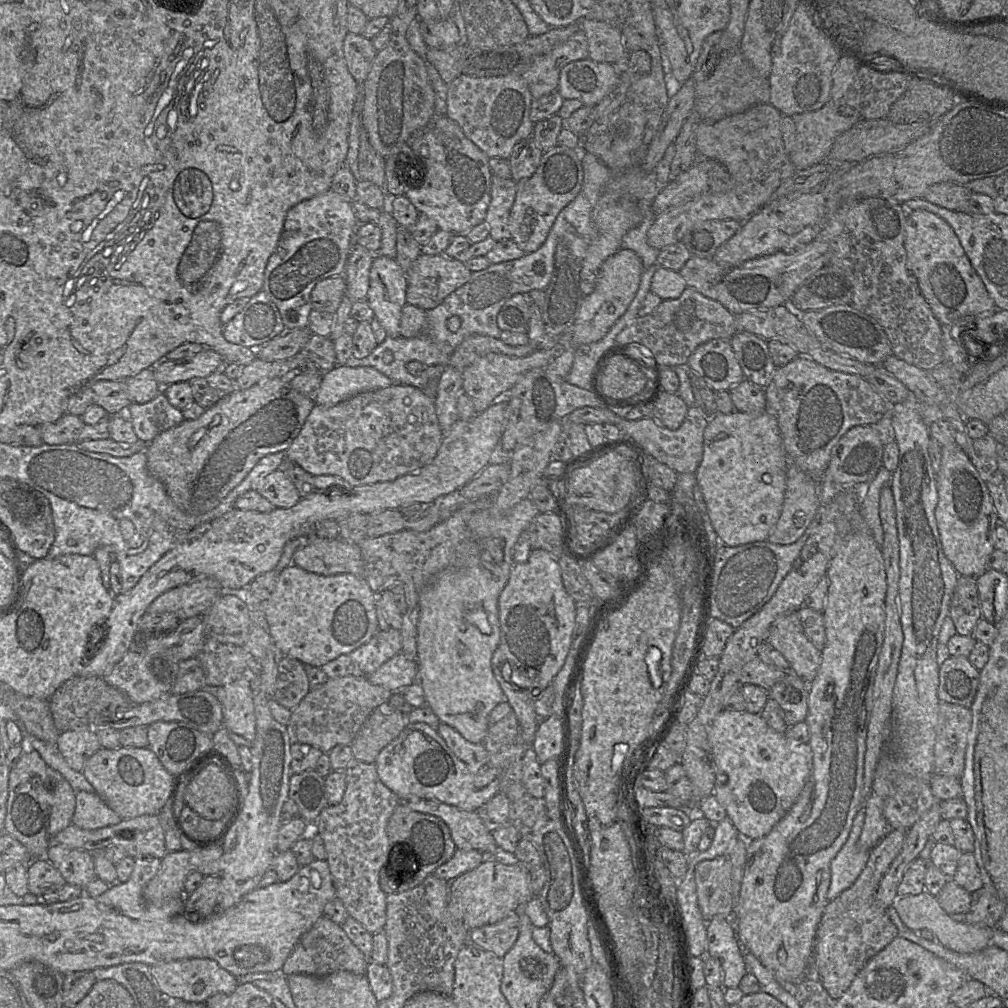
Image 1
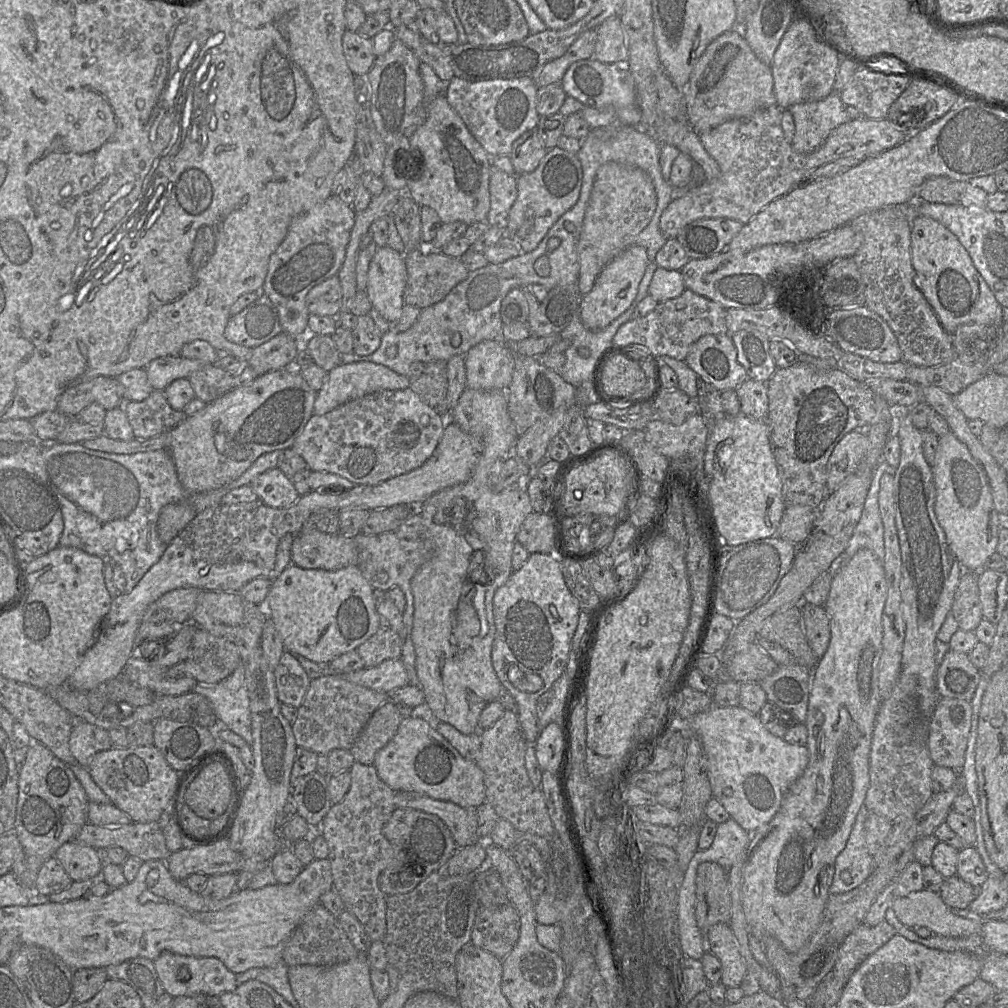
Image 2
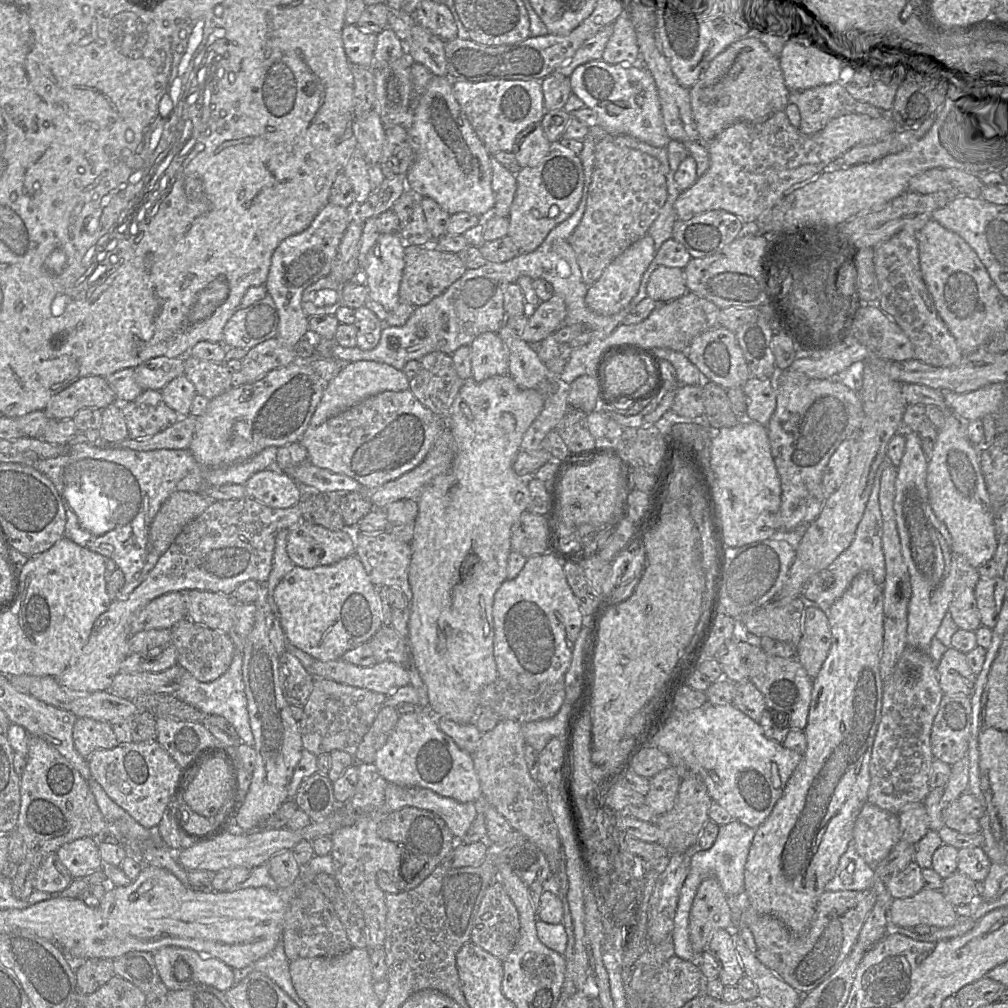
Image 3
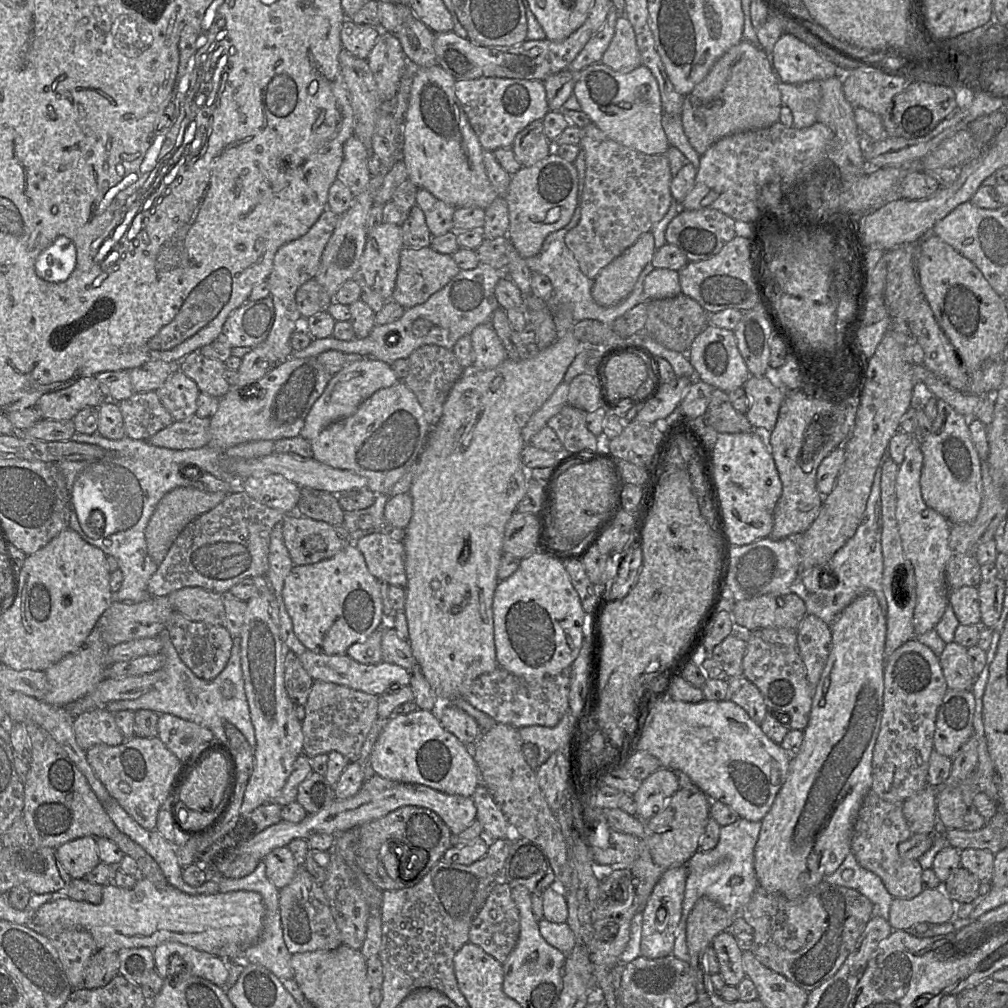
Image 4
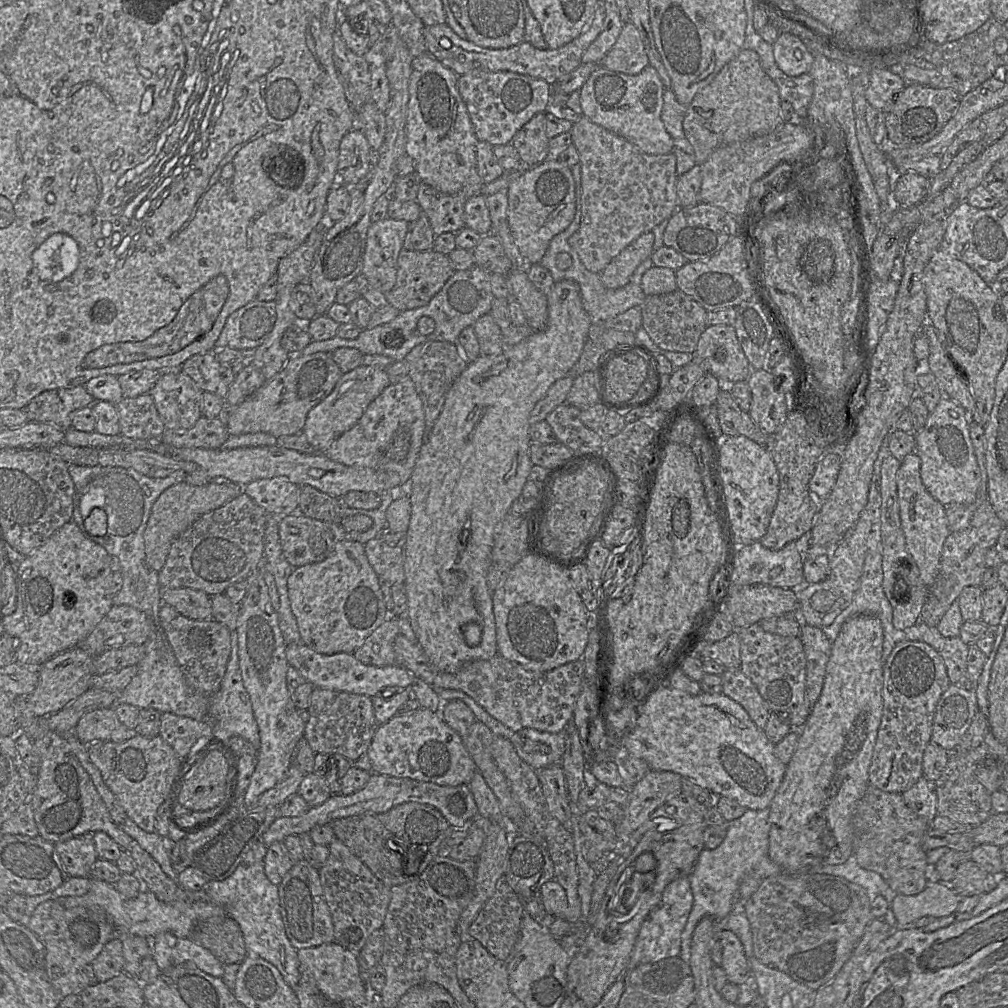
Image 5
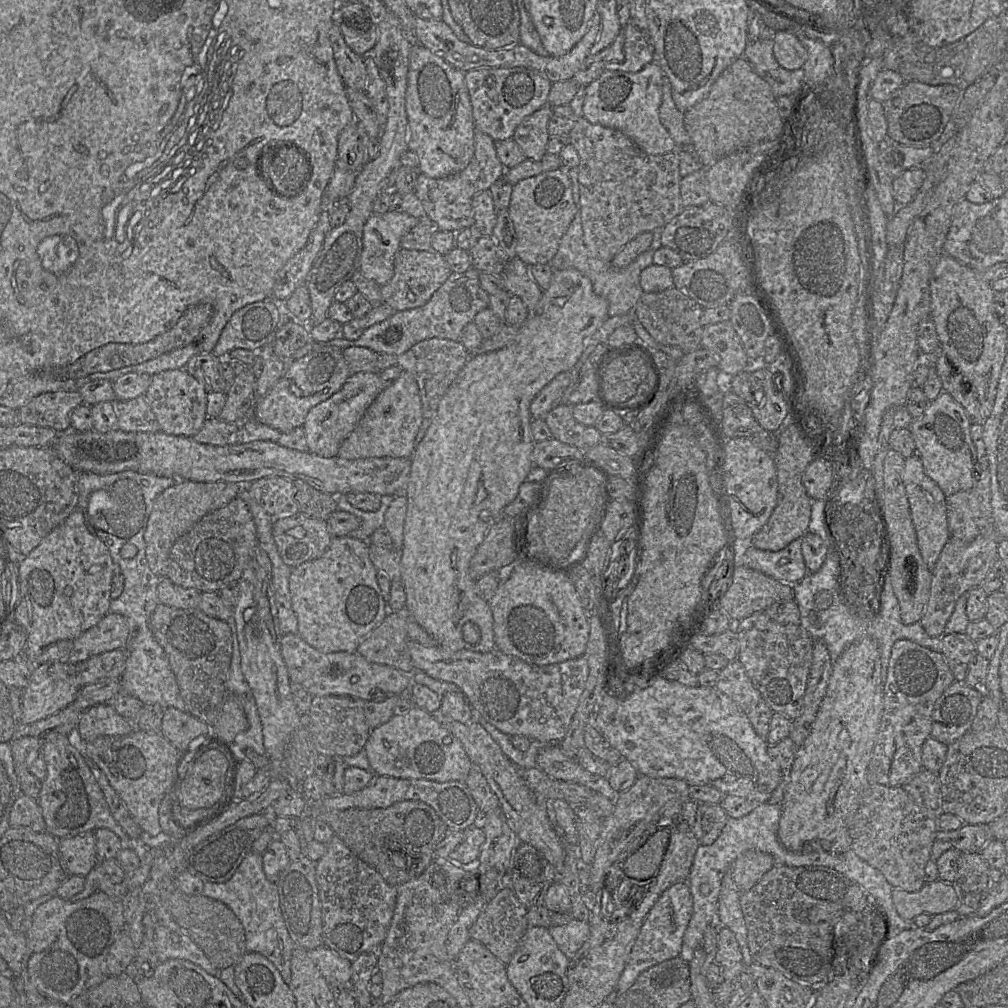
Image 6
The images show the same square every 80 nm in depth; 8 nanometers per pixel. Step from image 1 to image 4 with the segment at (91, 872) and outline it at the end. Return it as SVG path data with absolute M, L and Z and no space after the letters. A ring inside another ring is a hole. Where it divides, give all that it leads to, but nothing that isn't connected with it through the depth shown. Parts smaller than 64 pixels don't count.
M85 836L55 849L58 859L72 879L84 879L99 863L96 838Z

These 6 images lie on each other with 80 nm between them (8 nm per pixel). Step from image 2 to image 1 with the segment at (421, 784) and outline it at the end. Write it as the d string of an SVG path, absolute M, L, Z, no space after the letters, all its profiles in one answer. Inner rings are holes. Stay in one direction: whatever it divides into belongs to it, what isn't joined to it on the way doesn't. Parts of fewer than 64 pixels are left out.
M407 722L400 735L380 751L375 765L382 783L401 801L420 798L476 811L500 790L499 768L488 761L477 772L472 772L448 747L436 727L424 722Z

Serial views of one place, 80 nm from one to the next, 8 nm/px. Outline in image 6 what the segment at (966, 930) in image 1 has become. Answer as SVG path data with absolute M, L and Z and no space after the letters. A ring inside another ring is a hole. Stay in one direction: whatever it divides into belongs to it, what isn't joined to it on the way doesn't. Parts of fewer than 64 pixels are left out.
M939 879L924 883L916 892L892 888L894 907L898 915L906 921L912 921L922 913L936 915L954 910L960 901L960 895L954 882Z

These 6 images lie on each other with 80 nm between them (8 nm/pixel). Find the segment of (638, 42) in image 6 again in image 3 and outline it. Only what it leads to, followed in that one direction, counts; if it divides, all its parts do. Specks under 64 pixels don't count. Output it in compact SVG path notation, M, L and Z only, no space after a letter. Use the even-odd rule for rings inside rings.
M617 17L612 26L613 33L606 44L602 60L608 64L639 64L640 52L633 26L624 17Z

